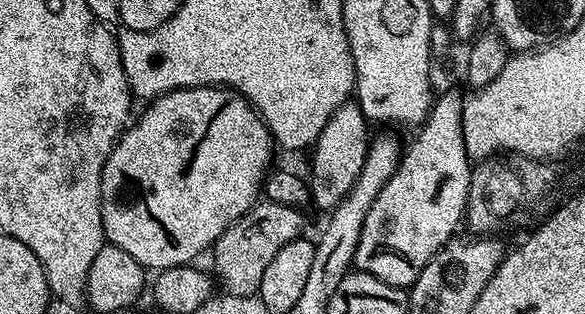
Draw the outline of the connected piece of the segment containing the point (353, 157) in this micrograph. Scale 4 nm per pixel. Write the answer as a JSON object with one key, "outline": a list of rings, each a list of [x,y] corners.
{"outline":[[[358,102],[342,103],[338,109],[325,121],[325,129],[313,144],[311,155],[311,175],[309,186],[311,189],[311,203],[319,206],[323,213],[330,212],[353,189],[357,177],[361,173],[361,165],[365,165],[369,134],[369,121],[361,113]]]}

